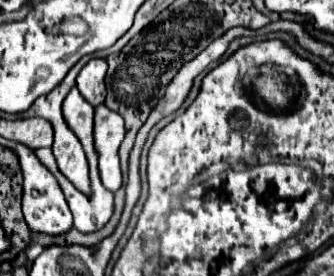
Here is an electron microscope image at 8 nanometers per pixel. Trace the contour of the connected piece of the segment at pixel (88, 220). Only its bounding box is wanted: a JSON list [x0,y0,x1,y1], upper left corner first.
[36,149,114,233]

